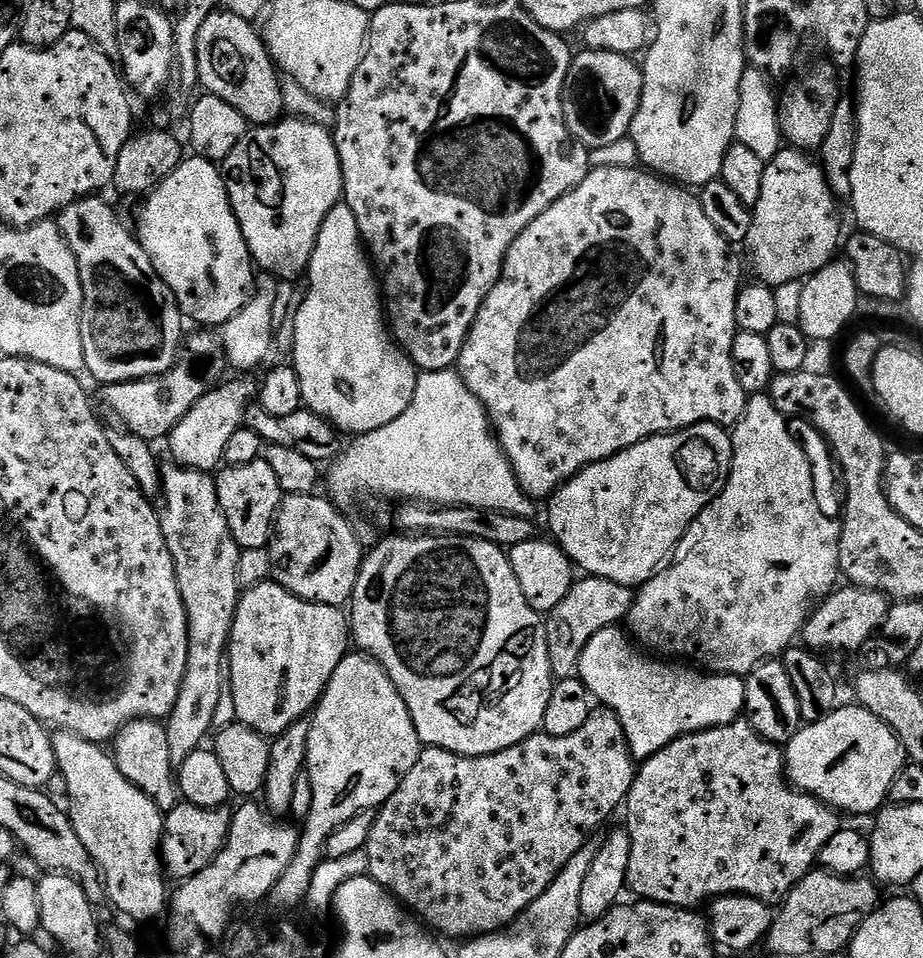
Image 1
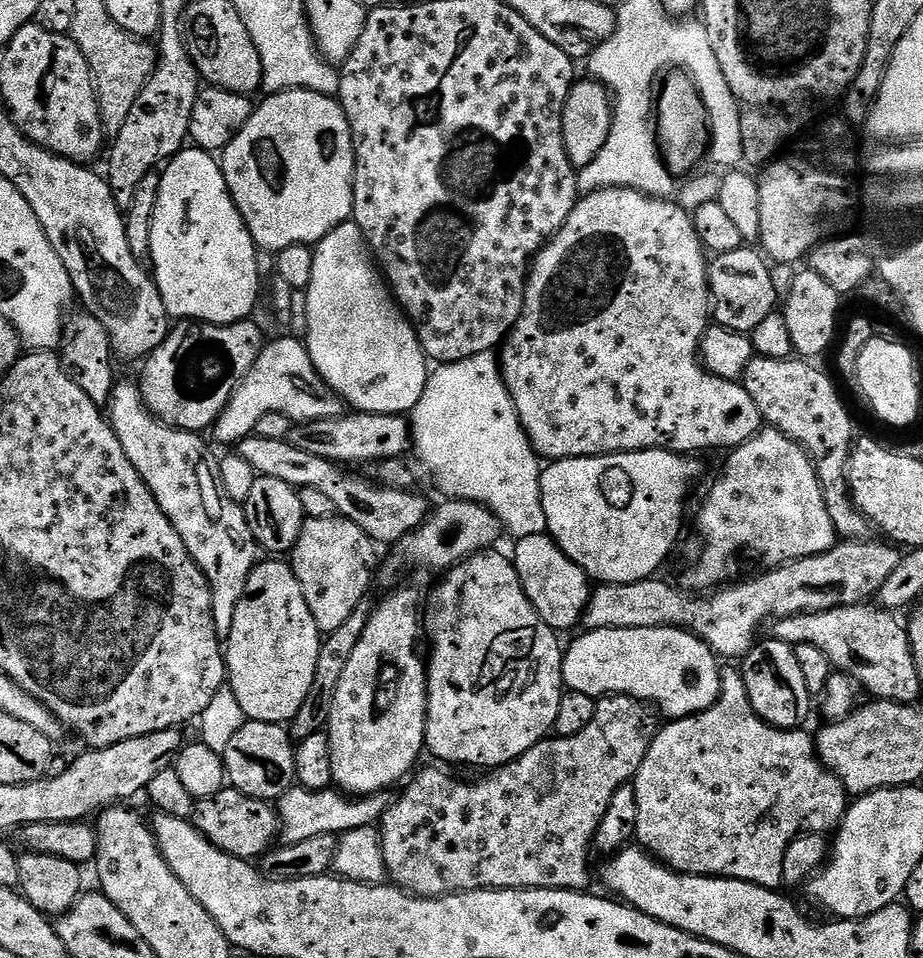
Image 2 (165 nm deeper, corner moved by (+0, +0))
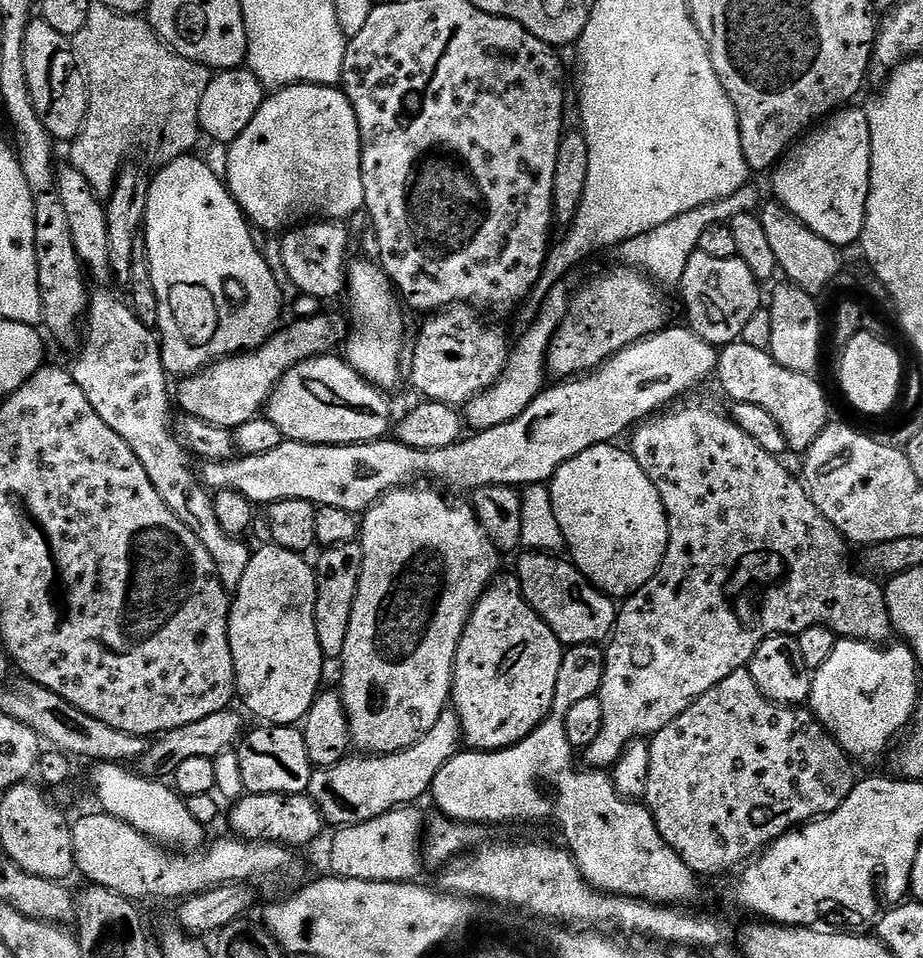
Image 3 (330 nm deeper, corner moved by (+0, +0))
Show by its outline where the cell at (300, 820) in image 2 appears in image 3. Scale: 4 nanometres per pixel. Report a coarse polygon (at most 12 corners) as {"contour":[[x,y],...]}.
{"contour":[[446,710],[385,756],[349,754],[308,783],[329,825],[349,828],[432,791],[461,748]]}

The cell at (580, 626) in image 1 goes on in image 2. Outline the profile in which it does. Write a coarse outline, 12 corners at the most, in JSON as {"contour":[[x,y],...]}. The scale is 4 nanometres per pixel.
{"contour":[[838,542],[689,594],[591,589],[582,624],[686,628],[739,661],[768,626],[871,601],[899,547]]}

